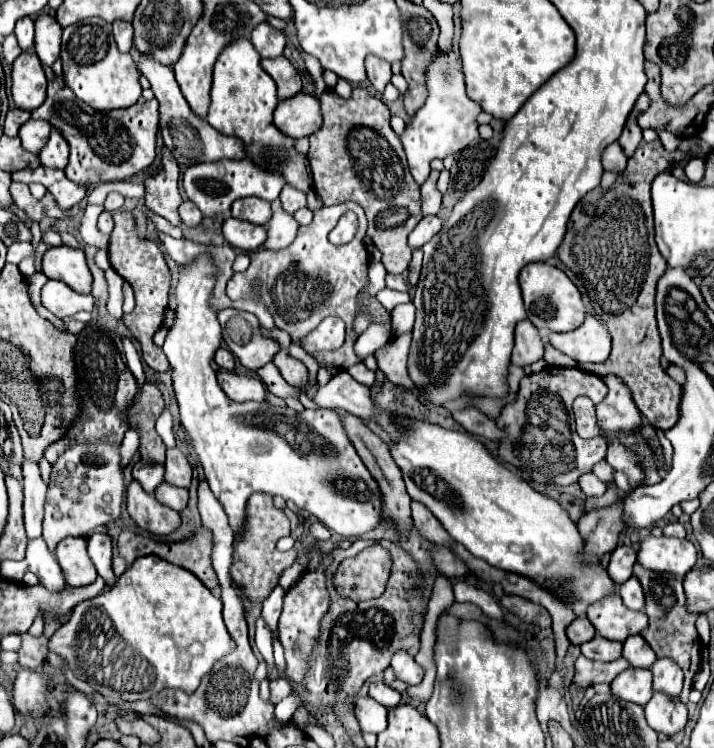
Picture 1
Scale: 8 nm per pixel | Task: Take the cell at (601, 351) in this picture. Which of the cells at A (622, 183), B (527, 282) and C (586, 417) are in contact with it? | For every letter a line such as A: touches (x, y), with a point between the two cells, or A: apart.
A: touches (611, 343)
B: touches (571, 329)
C: apart

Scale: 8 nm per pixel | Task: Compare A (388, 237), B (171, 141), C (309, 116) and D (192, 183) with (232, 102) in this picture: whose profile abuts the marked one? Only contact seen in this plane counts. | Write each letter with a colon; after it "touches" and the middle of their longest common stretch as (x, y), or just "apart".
A: touches (311, 170)
B: touches (228, 135)
C: touches (277, 127)
D: touches (265, 169)

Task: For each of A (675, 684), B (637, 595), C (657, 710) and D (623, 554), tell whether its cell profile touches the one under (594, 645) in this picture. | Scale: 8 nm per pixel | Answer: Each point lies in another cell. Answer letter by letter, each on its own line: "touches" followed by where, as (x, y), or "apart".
A: apart
B: apart
C: apart
D: apart

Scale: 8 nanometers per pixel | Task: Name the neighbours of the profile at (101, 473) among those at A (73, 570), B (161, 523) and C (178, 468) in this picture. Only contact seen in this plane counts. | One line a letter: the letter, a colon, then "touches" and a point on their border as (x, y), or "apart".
A: touches (69, 535)
B: touches (125, 498)
C: apart

